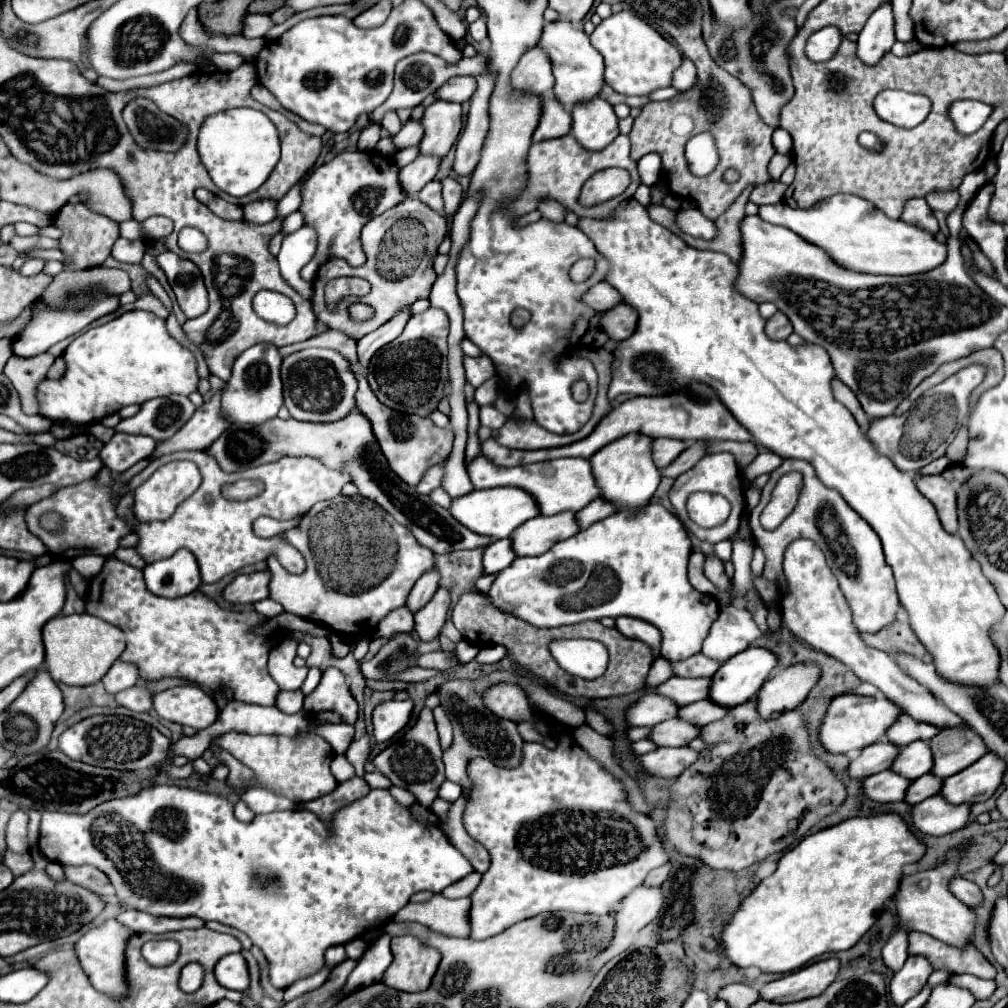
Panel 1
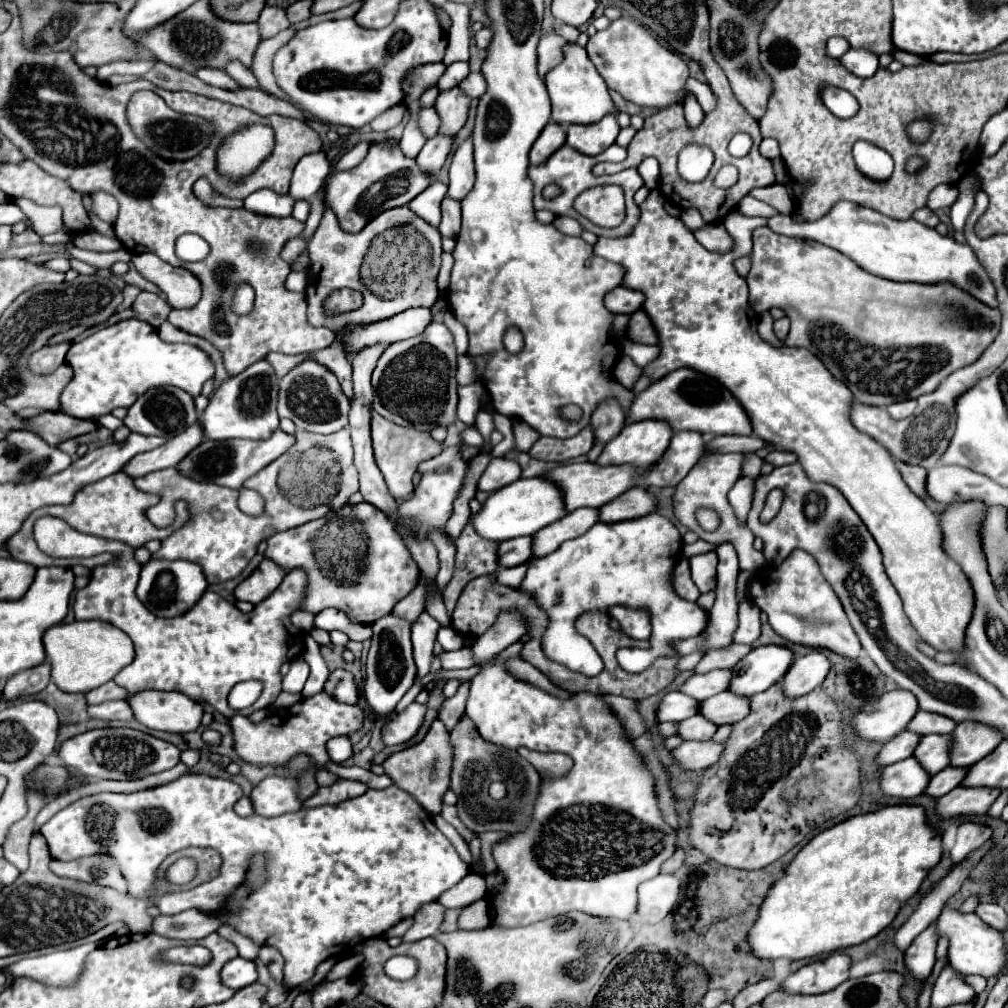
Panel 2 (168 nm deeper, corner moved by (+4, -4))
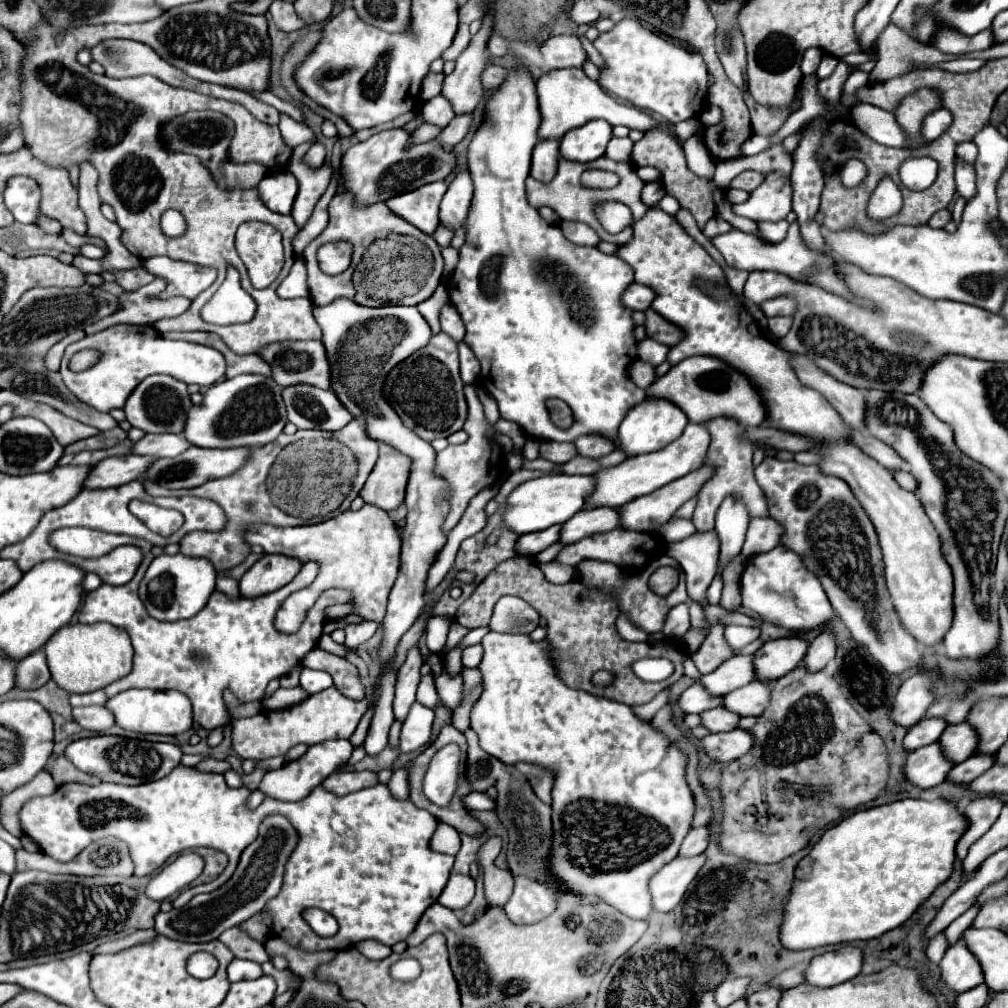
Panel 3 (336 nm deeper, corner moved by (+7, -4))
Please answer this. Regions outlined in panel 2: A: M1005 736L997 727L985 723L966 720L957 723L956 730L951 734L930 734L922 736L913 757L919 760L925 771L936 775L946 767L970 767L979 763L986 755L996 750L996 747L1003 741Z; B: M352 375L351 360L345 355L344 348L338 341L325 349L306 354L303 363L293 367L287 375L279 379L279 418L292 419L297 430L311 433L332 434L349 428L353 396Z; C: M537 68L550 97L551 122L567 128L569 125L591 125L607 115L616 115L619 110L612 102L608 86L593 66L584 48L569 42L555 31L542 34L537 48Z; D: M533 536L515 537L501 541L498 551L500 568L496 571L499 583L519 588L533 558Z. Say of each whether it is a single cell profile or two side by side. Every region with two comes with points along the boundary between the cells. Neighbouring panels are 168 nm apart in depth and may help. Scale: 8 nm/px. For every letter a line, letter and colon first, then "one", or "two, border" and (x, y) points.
A: two, border (951, 733), (953, 741), (950, 753), (951, 765)
B: two, border (305, 360), (309, 359), (325, 366), (337, 379), (341, 390), (350, 400)
C: two, border (569, 43), (563, 48), (563, 58), (542, 77)
D: two, border (528, 562), (521, 562), (510, 567), (503, 565), (500, 567)

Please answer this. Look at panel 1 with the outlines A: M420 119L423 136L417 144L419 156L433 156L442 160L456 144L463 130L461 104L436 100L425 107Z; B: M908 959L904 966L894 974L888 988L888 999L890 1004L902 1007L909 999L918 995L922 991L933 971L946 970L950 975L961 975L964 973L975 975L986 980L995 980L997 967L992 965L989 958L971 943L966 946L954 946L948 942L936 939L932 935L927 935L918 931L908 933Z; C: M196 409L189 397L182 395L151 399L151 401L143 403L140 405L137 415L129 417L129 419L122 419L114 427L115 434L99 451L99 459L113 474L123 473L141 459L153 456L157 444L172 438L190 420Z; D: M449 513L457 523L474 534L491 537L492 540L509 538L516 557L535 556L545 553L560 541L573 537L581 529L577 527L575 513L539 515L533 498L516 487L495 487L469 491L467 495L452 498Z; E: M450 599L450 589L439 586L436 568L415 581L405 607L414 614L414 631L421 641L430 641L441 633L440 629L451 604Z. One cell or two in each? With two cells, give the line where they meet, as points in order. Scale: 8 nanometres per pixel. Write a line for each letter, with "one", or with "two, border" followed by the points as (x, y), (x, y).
A: one
B: two, border (909, 956), (922, 956), (933, 970)
C: two, border (115, 433), (145, 434), (153, 438), (157, 443)
D: two, border (538, 515), (522, 522), (510, 534), (509, 538)
E: two, border (439, 586), (431, 599), (414, 614)

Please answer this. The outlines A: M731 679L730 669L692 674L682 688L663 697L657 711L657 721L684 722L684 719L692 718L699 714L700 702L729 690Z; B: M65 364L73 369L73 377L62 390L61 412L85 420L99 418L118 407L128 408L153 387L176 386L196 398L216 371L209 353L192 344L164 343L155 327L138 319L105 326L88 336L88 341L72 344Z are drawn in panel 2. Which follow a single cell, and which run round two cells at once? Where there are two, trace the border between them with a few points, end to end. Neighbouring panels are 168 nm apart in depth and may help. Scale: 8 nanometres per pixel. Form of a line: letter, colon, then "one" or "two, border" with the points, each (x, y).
A: two, border (679, 690), (690, 695), (701, 701)
B: one

